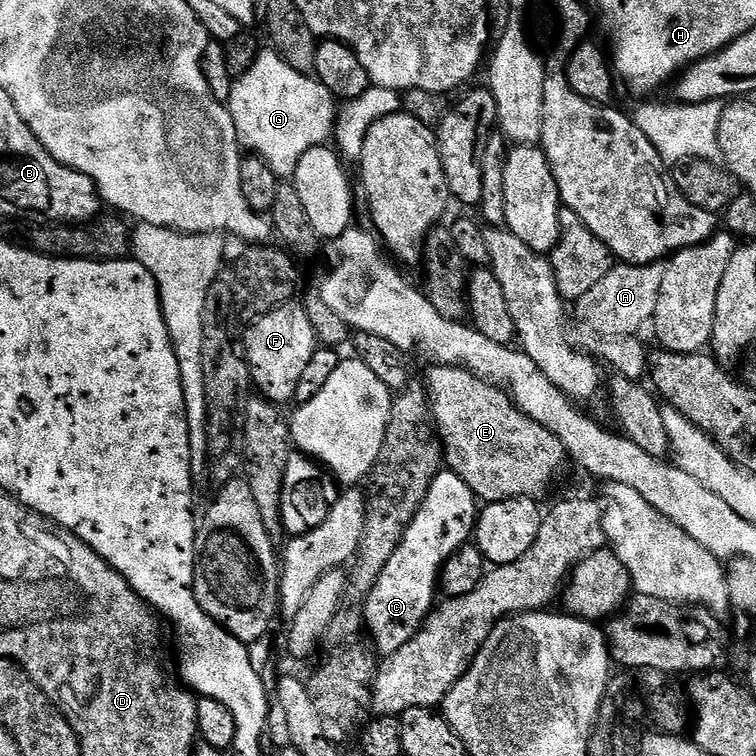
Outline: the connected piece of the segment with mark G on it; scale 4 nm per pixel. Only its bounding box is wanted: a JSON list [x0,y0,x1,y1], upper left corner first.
[226,51,338,178]

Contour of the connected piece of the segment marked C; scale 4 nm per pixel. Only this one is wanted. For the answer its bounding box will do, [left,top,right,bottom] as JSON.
[364,470,478,657]

